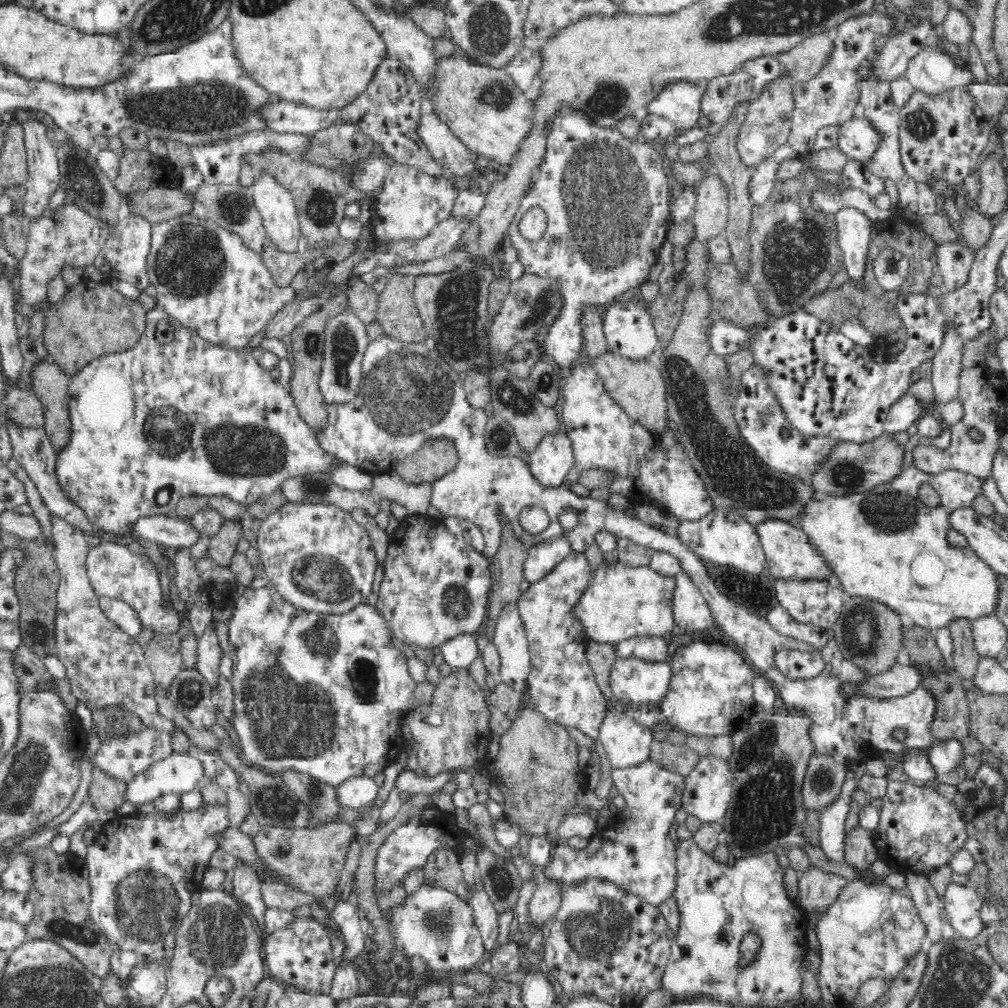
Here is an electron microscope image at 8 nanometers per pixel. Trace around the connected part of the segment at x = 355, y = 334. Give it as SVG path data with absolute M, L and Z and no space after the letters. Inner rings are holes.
M348 305L340 314L326 319L323 338L323 361L318 387L327 404L347 404L358 396L362 361L369 345L366 324Z

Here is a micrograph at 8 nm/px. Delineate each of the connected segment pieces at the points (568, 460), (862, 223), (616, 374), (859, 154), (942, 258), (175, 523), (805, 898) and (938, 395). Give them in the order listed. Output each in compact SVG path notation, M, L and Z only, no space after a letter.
M556 428L555 431L543 435L539 440L538 447L529 454L528 464L534 477L546 487L563 486L567 472L574 464L573 443L567 431Z
M852 209L839 211L835 216L843 264L848 274L847 282L861 293L860 297L868 297L871 292L864 282L864 276L872 222L864 214Z
M609 350L602 356L598 356L592 363L606 391L633 420L640 420L651 433L657 434L667 430L669 418L666 385L657 363L651 359L634 362Z
M858 112L840 124L838 144L848 159L869 165L881 147L882 132L878 131L878 127L866 115Z
M963 242L945 243L936 247L936 256L942 272L943 291L954 292L968 278L971 266L975 262L974 252Z
M167 514L137 518L129 526L129 534L134 539L144 538L175 550L189 548L200 539L199 532L188 519L172 518Z
M816 867L799 873L798 907L805 913L825 913L834 904L848 881L839 875L826 873Z
M948 328L942 340L942 346L929 360L932 364L933 396L935 404L946 404L959 398L959 372L962 366L962 348L965 341L955 330Z

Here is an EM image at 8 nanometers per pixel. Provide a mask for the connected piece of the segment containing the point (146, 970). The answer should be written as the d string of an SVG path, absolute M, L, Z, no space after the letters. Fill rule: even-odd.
M151 962L130 972L124 989L137 1007L155 1007L160 1004L167 989L165 967L165 962Z

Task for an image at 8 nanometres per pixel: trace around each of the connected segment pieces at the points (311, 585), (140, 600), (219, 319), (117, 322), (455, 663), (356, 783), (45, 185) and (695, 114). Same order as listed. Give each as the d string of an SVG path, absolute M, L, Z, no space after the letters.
M288 501L261 520L258 537L254 541L260 556L264 576L290 604L306 612L342 614L357 604L366 603L370 596L378 558L368 532L352 516L336 505L310 501Z
M104 541L89 549L85 567L95 593L100 597L112 597L130 603L136 609L144 628L150 628L155 634L178 631L183 619L173 605L164 606L158 571L145 554L134 554L126 545Z
M193 213L154 223L147 275L157 290L157 303L170 317L228 349L250 348L254 334L298 295L291 286L278 288L261 255L242 245L238 236Z
M83 277L80 282L69 287L65 298L61 302L53 304L51 310L46 314L43 344L55 364L70 378L97 357L110 353L121 353L123 350L132 348L145 329L145 318L146 311L138 299L126 298L120 292L111 289L108 281L96 282Z
M462 633L440 646L444 660L453 670L464 670L478 658L477 635Z
M365 775L350 778L338 788L342 806L350 810L368 808L379 796L376 780Z
M26 120L23 122L24 142L27 155L28 179L26 179L26 194L22 194L24 201L23 212L34 220L39 216L49 213L48 204L50 198L61 184L60 168L56 147L50 143L47 137L48 128L42 121Z
M674 82L648 104L646 111L670 119L678 132L698 127L704 94L706 82Z

